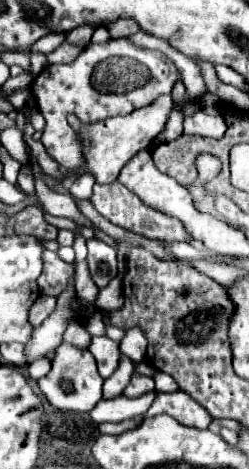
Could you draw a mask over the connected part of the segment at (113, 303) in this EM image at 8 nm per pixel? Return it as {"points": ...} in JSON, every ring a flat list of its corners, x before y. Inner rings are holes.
{"points":[[114,277,114,281,110,285,106,285,104,289,100,289,96,305,100,309,104,309,104,311,112,311,112,309,118,309,122,303,124,303,122,280,120,277]]}

